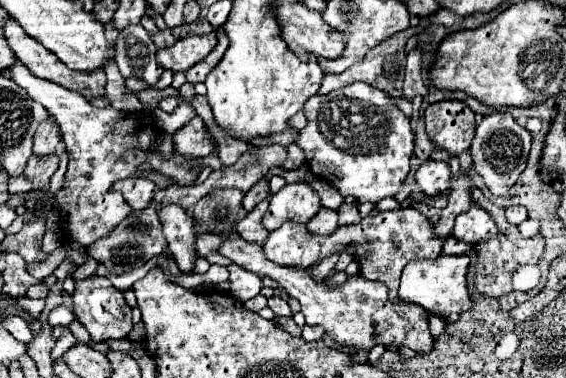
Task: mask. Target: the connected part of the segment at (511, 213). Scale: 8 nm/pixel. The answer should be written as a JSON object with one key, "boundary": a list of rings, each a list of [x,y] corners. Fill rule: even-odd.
{"boundary":[[[509,206],[505,208],[505,216],[511,224],[521,224],[527,218],[527,210],[525,206]]]}

